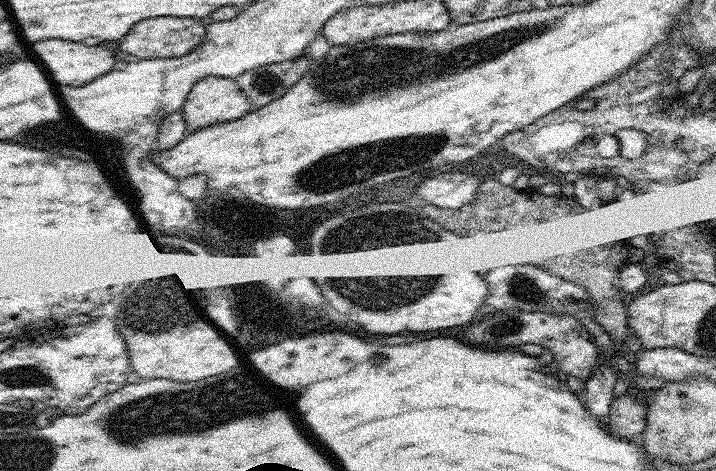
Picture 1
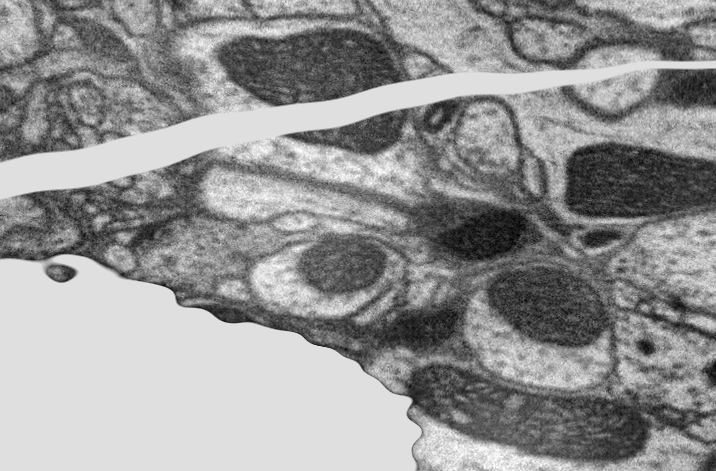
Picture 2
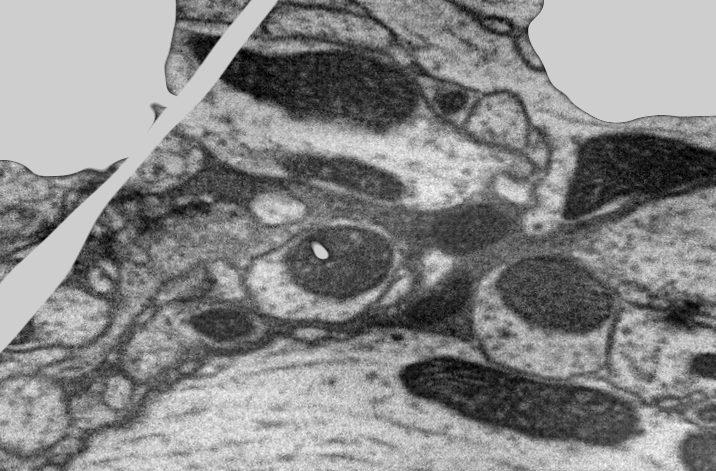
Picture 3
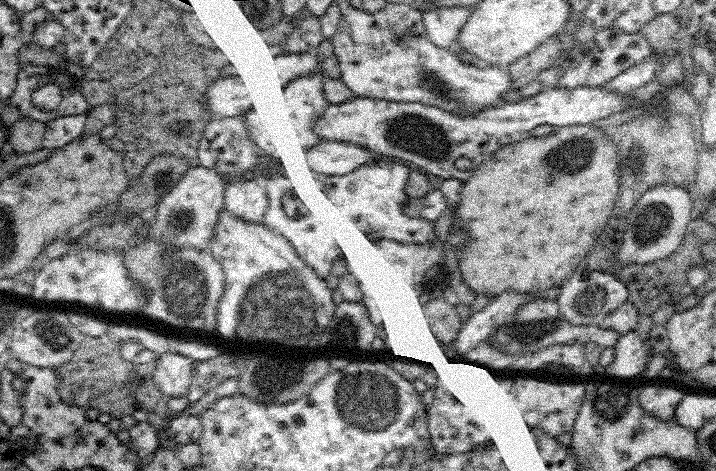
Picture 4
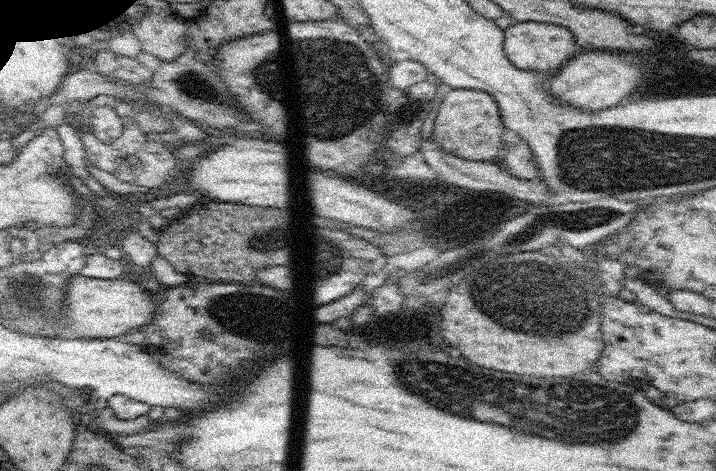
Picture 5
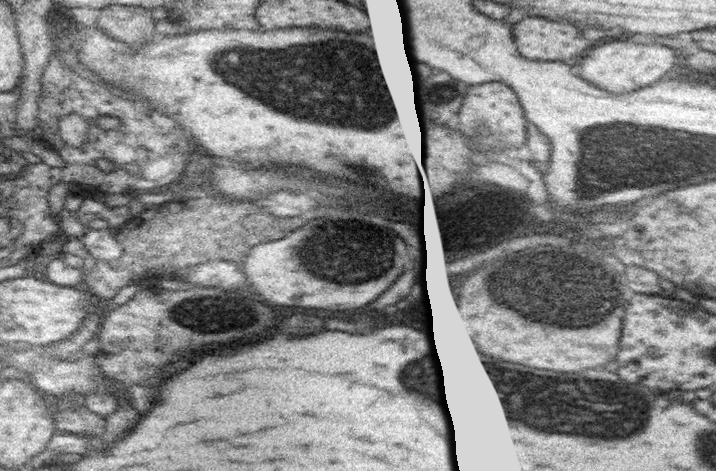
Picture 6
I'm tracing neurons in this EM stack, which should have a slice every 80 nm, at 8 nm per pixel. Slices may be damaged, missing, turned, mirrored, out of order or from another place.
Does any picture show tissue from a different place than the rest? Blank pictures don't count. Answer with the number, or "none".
4

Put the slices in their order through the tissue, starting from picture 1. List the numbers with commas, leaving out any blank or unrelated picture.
1, 3, 6, 2, 5

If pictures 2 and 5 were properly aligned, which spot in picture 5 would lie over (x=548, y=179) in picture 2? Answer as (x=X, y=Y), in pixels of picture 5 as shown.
(x=533, y=157)

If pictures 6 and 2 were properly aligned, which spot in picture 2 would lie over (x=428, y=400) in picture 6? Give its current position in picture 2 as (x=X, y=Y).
(x=432, y=416)

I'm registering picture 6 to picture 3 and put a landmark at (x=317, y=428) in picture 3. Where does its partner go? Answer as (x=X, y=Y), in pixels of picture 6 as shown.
(x=310, y=420)

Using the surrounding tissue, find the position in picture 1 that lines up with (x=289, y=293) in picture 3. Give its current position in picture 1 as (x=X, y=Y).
(x=432, y=302)

